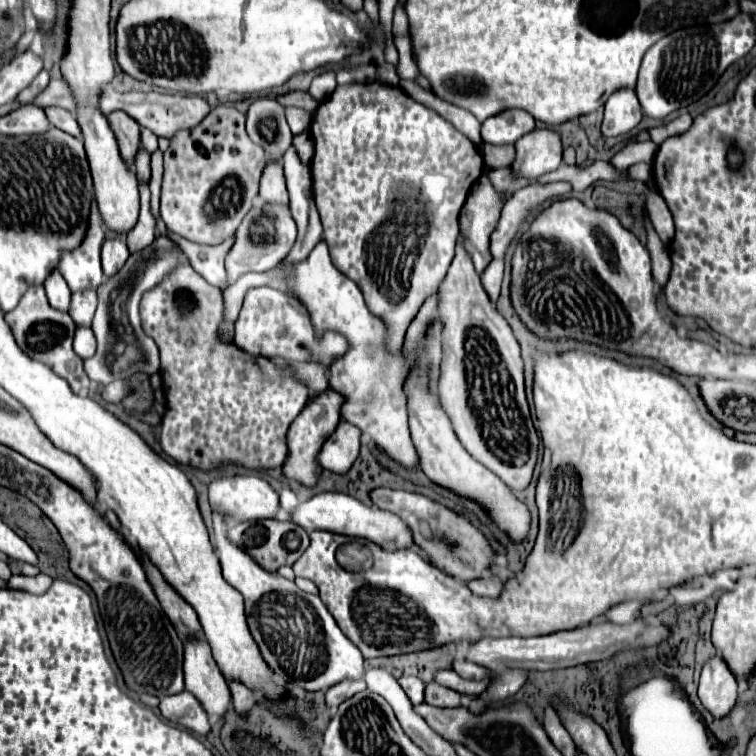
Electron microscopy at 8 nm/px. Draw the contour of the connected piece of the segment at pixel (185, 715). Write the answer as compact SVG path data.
M183 690L181 694L175 694L175 696L165 696L159 704L159 710L161 710L163 718L167 718L169 722L175 722L195 734L207 736L211 730L205 710L197 702L197 698L193 694L189 694L187 690Z

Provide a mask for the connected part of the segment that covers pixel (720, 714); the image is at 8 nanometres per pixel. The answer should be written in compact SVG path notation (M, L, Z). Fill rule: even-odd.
M717 654L707 660L699 678L699 700L713 718L725 718L737 704L737 680Z

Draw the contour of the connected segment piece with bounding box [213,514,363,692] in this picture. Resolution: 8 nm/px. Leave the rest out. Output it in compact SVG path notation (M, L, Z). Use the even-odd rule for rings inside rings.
M213 514L213 522L215 550L221 560L223 578L243 594L247 624L257 646L261 648L265 662L273 668L273 672L309 692L327 690L341 680L361 678L363 676L361 652L339 630L335 618L329 614L321 598L305 594L297 590L295 582L289 582L279 574L263 570L241 548L233 546L225 538L225 522L221 514Z

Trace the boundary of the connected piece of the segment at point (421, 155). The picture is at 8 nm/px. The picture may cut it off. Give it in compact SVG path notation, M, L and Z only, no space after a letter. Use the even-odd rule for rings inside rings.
M381 82L337 86L335 92L327 100L323 100L321 106L317 108L317 112L313 116L313 124L311 124L311 134L313 134L313 142L315 142L315 156L311 160L311 172L313 172L313 186L315 186L315 202L317 202L317 210L319 210L321 224L323 224L323 240L329 246L329 254L331 254L335 268L339 272L343 272L347 278L351 278L353 282L357 282L357 286L361 288L361 292L365 296L369 310L387 322L387 326L389 326L387 348L391 352L397 352L399 346L403 344L407 326L417 316L417 310L423 306L425 298L429 298L429 296L433 296L433 292L437 292L439 284L443 282L443 278L449 270L449 264L455 256L455 242L457 242L457 234L459 234L459 212L467 200L471 186L481 176L483 156L481 156L479 148L475 148L475 144L469 142L467 136L457 132L435 110L415 102L401 88L393 88L393 86L387 86Z

